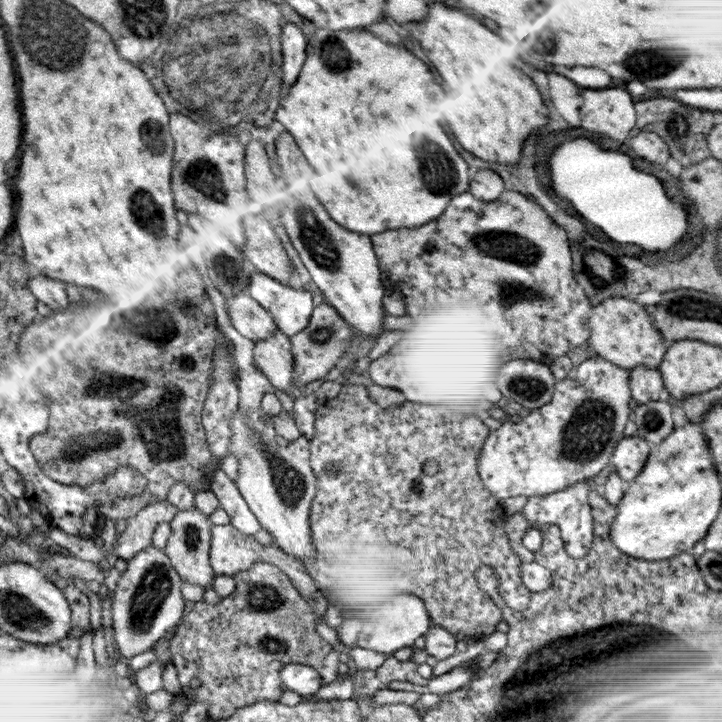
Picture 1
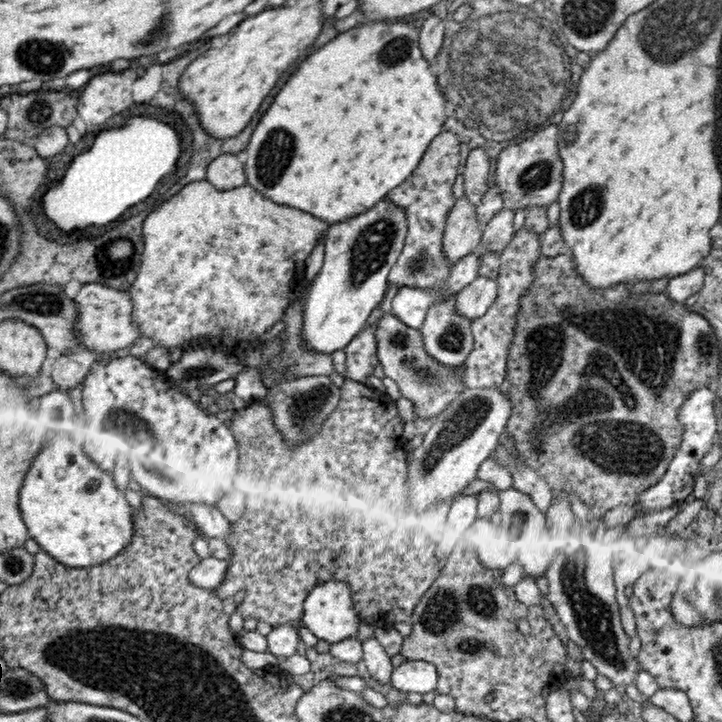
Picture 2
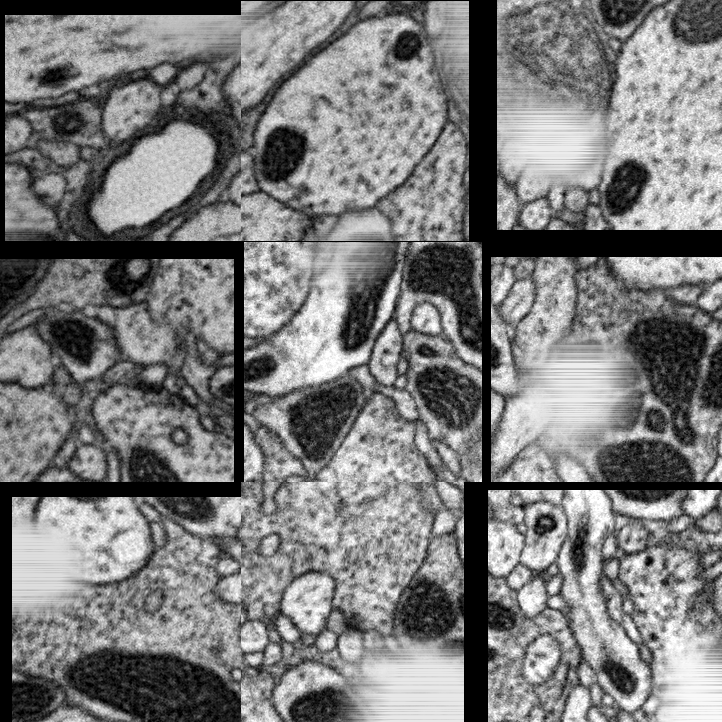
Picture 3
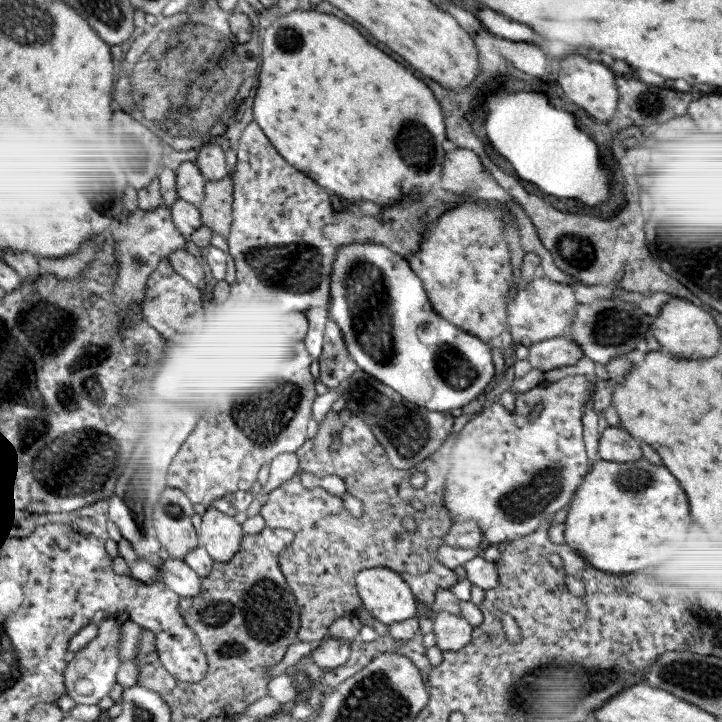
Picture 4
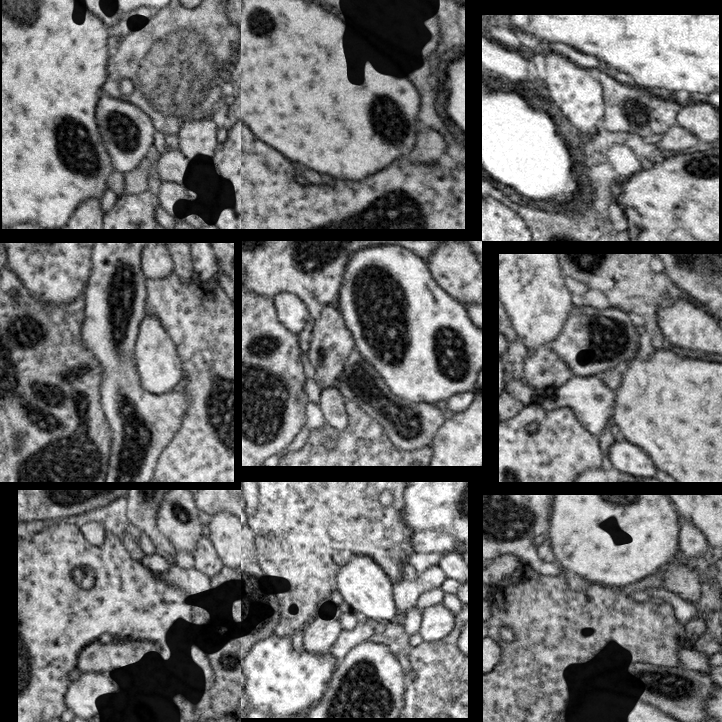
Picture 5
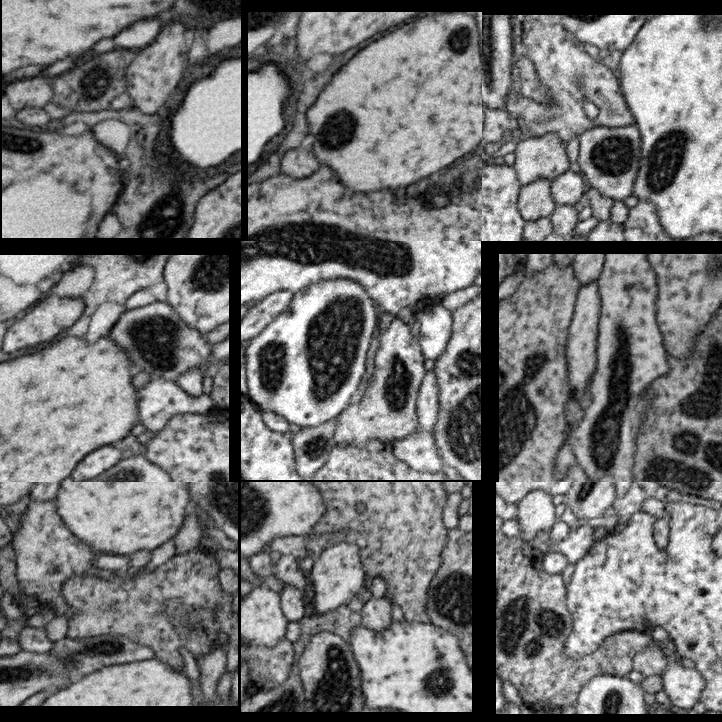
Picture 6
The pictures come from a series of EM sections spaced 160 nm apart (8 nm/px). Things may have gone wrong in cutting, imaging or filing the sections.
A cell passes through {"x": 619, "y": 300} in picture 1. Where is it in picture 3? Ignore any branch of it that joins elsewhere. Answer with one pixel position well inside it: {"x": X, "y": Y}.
{"x": 140, "y": 342}

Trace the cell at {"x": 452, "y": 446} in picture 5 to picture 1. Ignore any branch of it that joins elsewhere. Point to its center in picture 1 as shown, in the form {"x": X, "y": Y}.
{"x": 571, "y": 441}

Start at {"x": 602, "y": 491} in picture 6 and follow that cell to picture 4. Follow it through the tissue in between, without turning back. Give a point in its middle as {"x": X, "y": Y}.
{"x": 173, "y": 515}

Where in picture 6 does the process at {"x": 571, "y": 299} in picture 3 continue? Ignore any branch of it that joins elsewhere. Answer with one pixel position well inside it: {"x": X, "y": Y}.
{"x": 510, "y": 395}

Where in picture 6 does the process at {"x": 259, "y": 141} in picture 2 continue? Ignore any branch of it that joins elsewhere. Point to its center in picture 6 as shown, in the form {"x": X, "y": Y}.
{"x": 413, "y": 103}

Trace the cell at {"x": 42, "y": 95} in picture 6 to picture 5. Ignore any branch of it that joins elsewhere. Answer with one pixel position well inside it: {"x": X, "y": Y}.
{"x": 704, "y": 120}

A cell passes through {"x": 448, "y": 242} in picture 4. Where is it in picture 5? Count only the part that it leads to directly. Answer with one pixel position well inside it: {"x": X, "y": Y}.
{"x": 455, "y": 269}

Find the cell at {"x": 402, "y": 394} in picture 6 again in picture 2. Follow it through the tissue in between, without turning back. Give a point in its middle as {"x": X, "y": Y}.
{"x": 360, "y": 355}

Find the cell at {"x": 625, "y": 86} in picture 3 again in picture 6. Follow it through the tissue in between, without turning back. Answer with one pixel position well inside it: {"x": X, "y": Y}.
{"x": 705, "y": 86}

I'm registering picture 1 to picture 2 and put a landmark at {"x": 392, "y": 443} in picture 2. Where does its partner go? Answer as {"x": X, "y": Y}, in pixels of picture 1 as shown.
{"x": 311, "y": 451}

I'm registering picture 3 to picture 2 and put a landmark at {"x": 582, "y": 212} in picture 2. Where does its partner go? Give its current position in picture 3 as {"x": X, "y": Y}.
{"x": 607, "y": 203}

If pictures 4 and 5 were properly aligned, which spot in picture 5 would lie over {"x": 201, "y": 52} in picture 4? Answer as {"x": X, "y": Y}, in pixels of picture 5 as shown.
{"x": 202, "y": 40}

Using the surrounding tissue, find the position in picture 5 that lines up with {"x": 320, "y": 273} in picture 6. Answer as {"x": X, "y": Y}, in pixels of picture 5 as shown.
{"x": 401, "y": 259}

